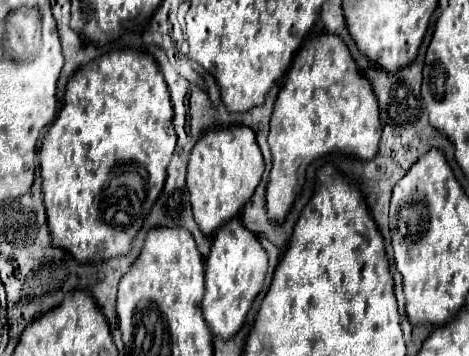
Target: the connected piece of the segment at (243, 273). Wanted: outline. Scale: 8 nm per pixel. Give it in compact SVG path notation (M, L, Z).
M239 218L227 220L219 232L215 232L211 242L211 252L205 260L205 296L203 296L203 316L211 328L211 332L223 340L231 338L263 288L263 278L267 272L267 252L261 246L259 238L253 232L243 228Z

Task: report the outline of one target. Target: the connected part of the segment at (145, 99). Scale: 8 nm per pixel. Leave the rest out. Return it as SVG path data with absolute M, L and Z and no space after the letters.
M115 50L79 68L69 78L63 108L39 148L43 200L53 244L67 248L77 262L101 262L127 254L133 236L161 194L175 142L169 90L151 54Z

